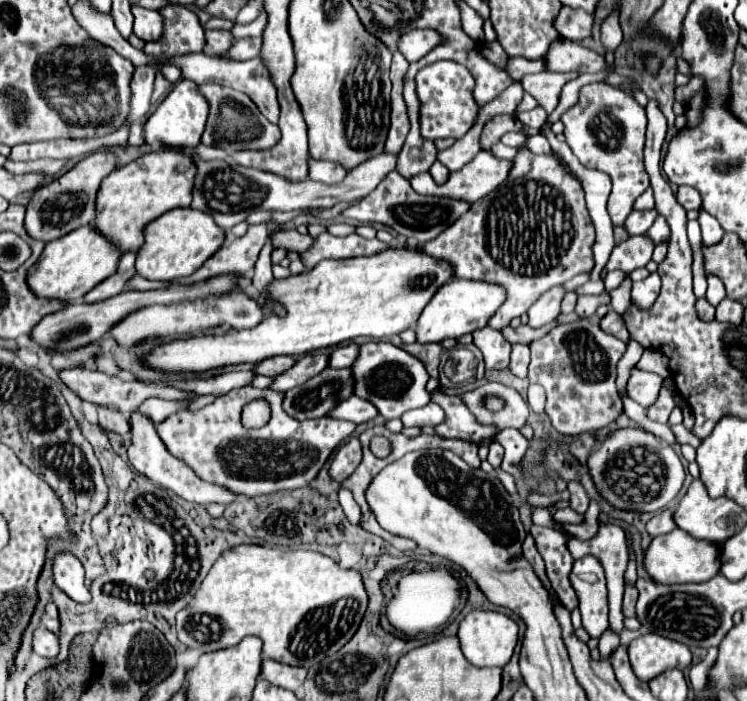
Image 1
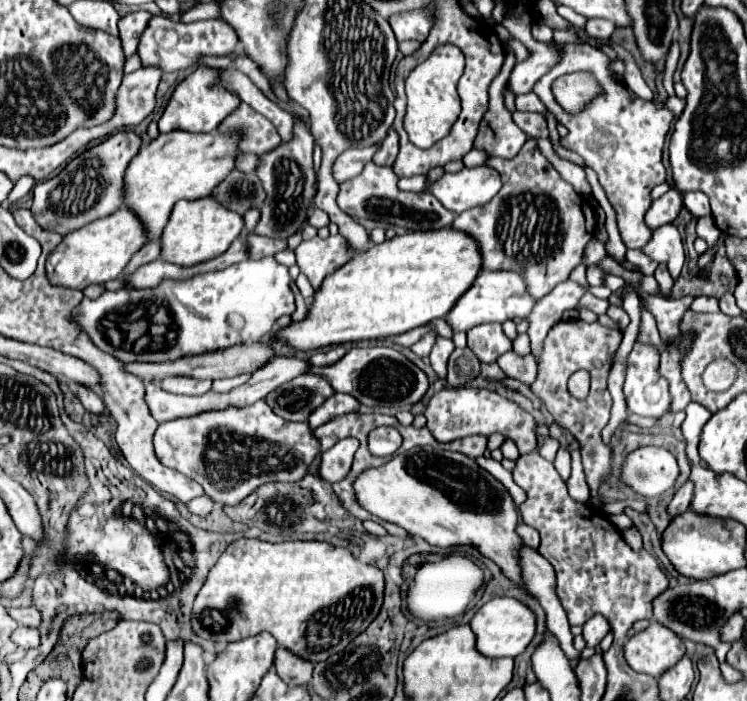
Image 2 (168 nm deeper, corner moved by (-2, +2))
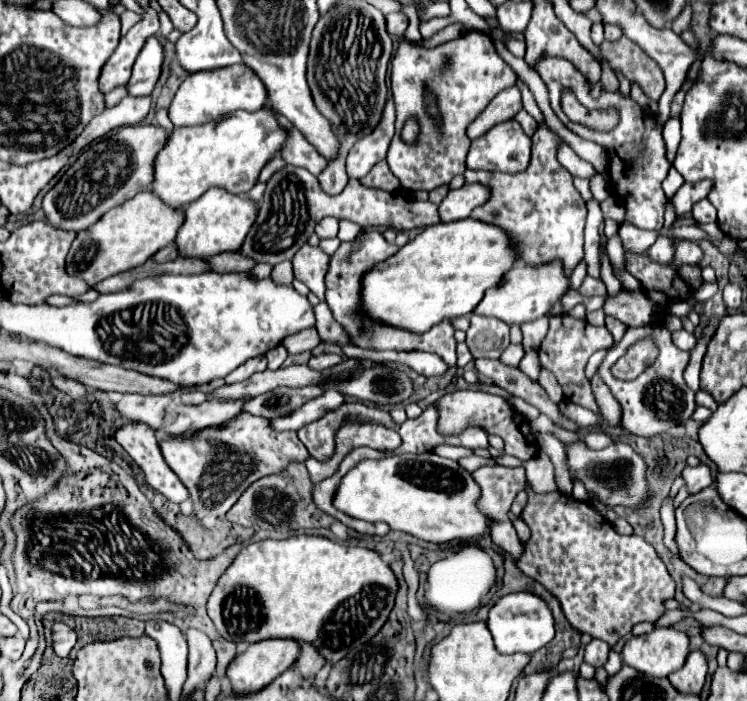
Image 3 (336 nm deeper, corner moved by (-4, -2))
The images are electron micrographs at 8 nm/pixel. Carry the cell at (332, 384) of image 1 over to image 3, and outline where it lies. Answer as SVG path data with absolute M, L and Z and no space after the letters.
M304 386L304 388L276 388L266 394L260 394L248 404L246 412L254 416L264 416L264 418L282 418L298 408L302 408L306 402L318 398L324 394L324 388L320 386Z

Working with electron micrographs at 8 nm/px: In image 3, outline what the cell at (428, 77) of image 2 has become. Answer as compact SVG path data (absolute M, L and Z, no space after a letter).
M410 116L402 128L402 140L406 144L416 144L418 138L420 138L420 124L418 124L416 116Z

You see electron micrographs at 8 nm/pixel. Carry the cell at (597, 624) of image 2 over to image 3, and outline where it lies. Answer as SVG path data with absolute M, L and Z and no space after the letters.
M592 638L592 640L590 640L590 644L586 646L584 660L586 660L588 664L592 664L594 668L604 666L604 662L606 662L606 658L608 658L608 650L610 650L610 646L608 646L604 640Z

